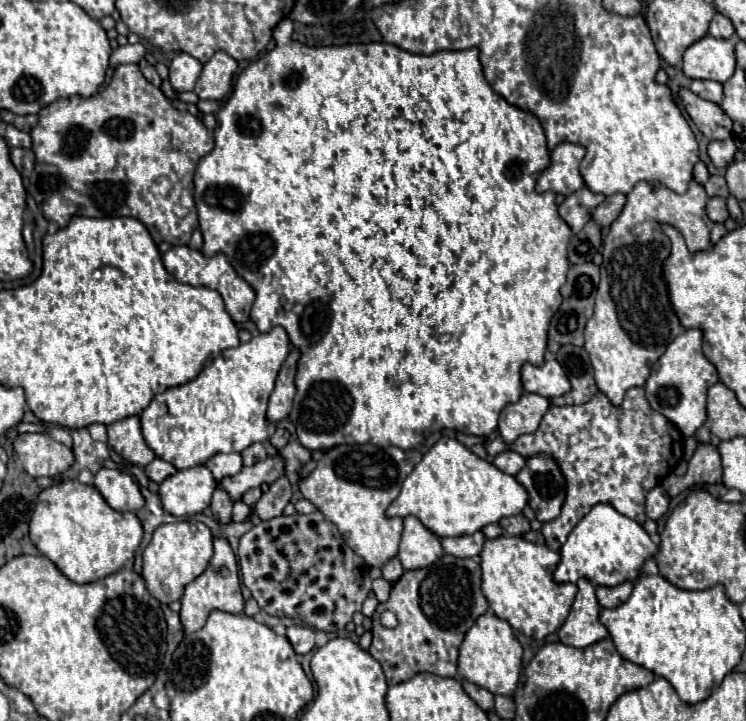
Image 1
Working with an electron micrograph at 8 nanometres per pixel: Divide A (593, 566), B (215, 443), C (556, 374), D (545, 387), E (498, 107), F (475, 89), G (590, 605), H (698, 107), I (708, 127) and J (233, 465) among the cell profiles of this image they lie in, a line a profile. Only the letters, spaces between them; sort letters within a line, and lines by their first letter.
A
B
C D
E F
G
H I
J

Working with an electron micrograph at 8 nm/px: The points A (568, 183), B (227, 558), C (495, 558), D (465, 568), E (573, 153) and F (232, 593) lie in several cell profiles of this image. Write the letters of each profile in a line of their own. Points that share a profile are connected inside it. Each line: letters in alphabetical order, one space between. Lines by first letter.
A E
B F
C
D

